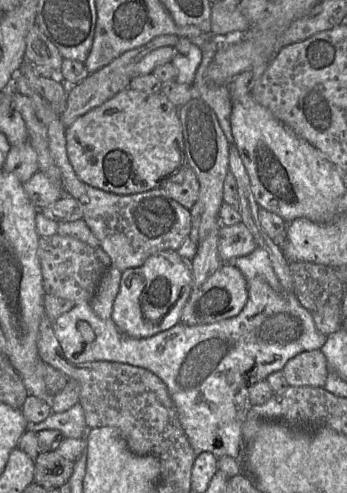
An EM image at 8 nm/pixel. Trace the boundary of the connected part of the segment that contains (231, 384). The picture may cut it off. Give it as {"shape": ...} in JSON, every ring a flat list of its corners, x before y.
{"shape":[[257,247,250,254,233,259,231,263,244,275,248,289,246,305,234,317,195,326,178,323,151,337,134,338,123,334,111,317,100,318,93,311,90,302,80,302,52,323,64,357,72,364,118,362,138,366,157,375,167,386,180,423,196,456,202,452,211,452,217,459,222,456,242,458,242,422,250,407,249,388,266,380,271,373,282,371,291,358,302,352,321,349,327,341,327,336,316,328,313,314,300,304,294,292,286,291,282,287,266,251]]}

